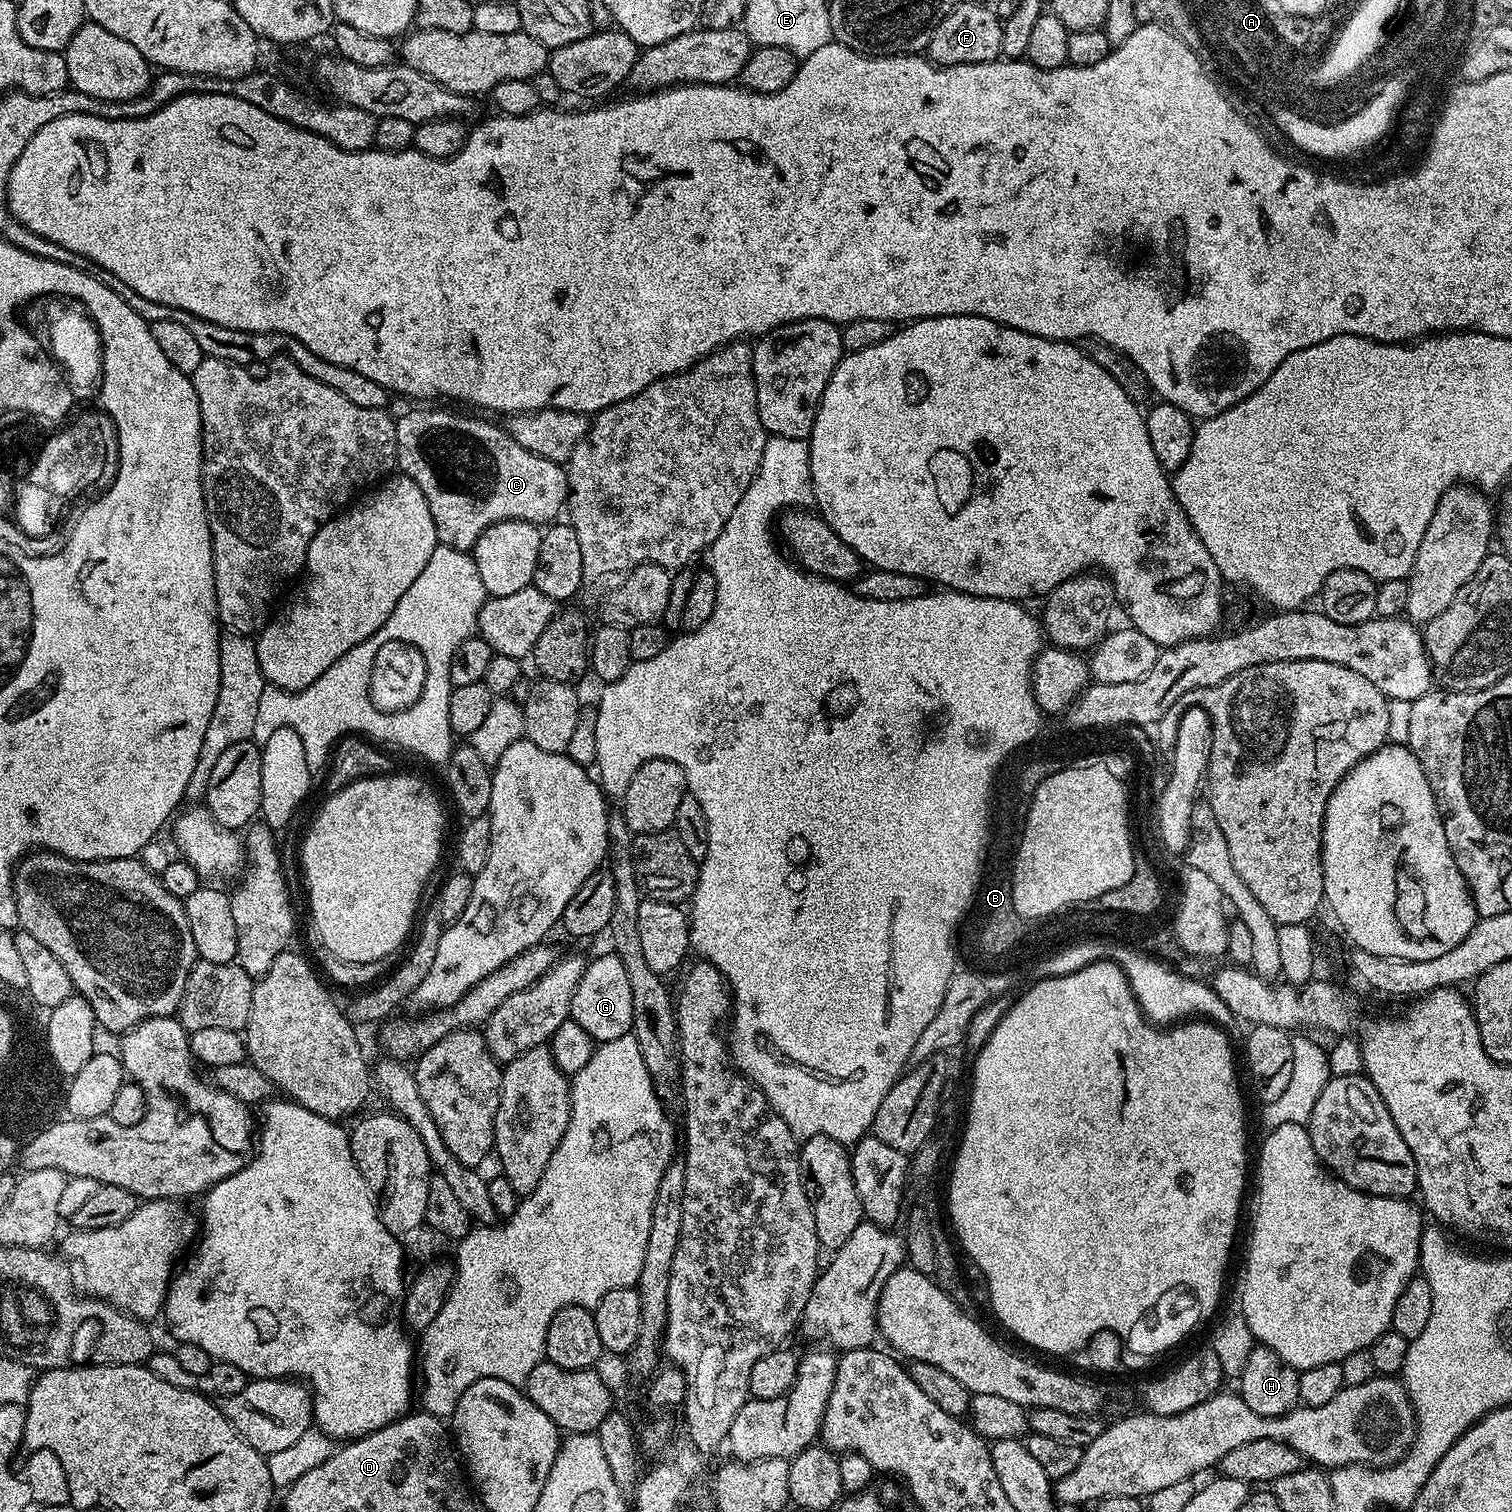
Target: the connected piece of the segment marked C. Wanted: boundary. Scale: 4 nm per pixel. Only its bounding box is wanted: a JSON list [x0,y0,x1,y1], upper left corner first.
[396,406,568,552]

